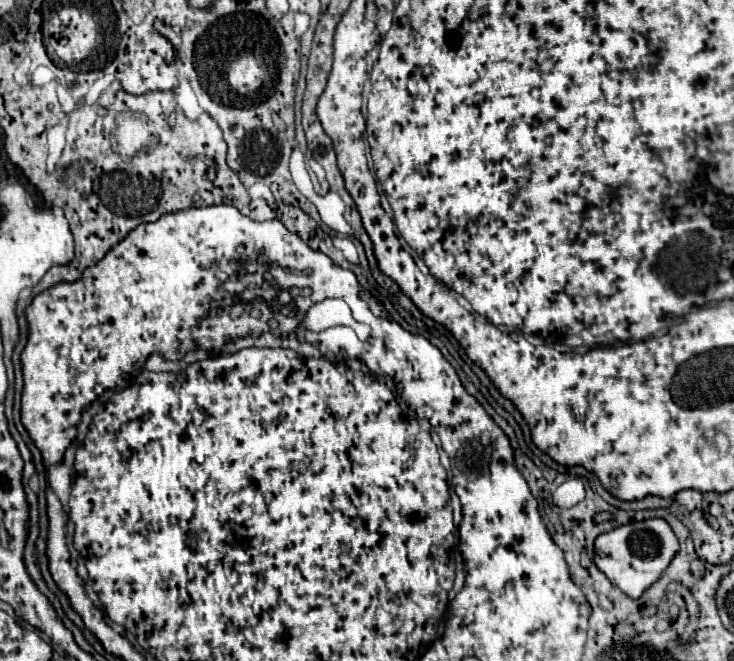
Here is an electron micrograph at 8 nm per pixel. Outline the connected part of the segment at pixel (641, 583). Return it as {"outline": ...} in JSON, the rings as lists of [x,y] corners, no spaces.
{"outline":[[[651,518],[617,526],[615,530],[597,536],[593,562],[629,598],[639,598],[653,582],[661,578],[677,552],[679,540],[673,534],[671,526],[663,518]]]}

